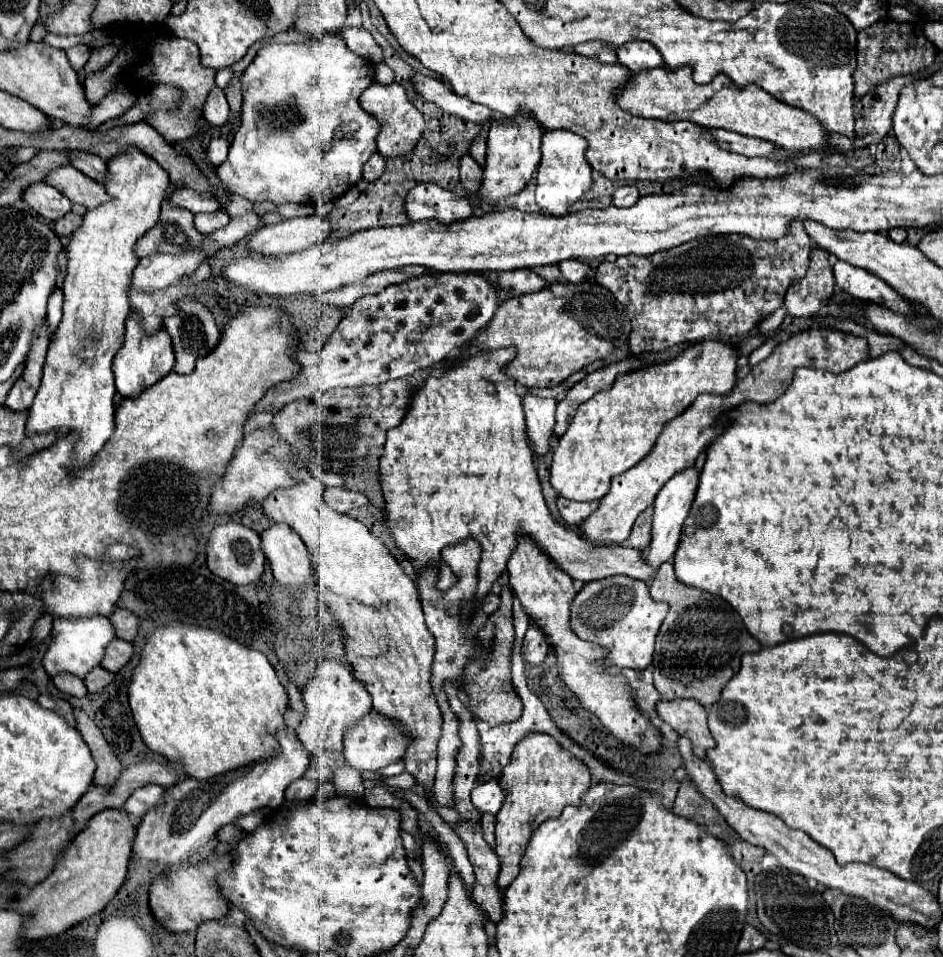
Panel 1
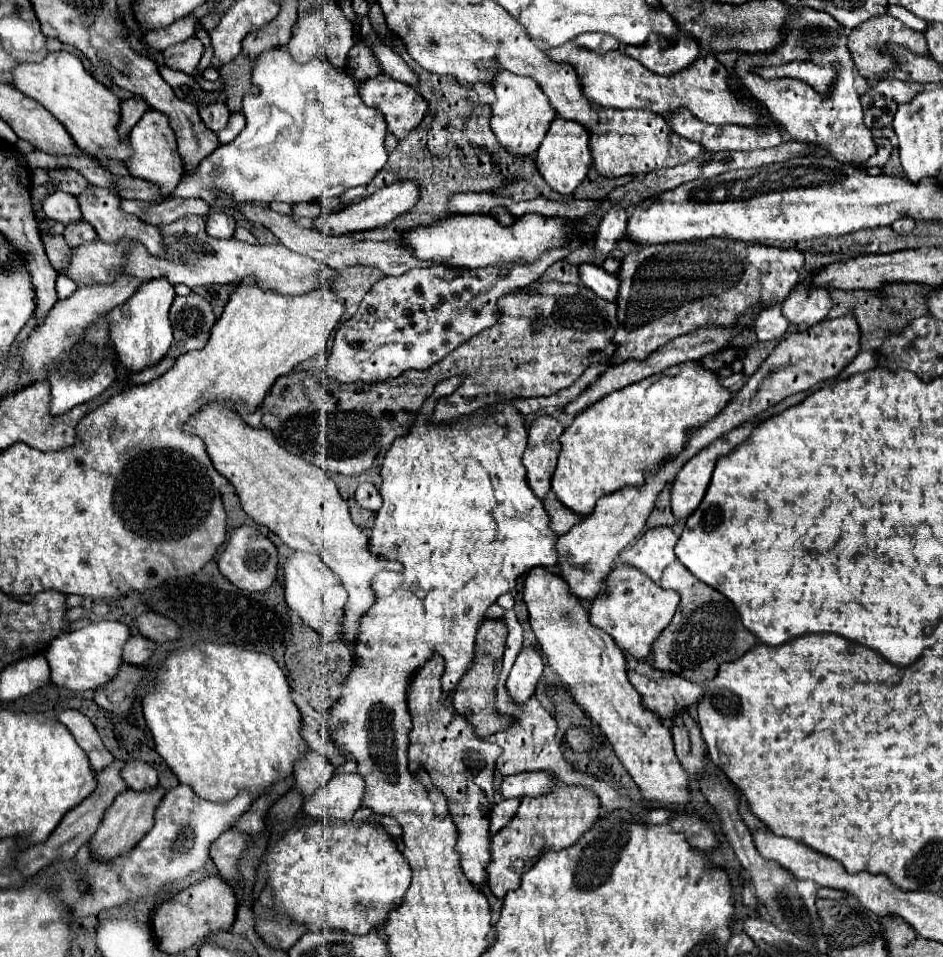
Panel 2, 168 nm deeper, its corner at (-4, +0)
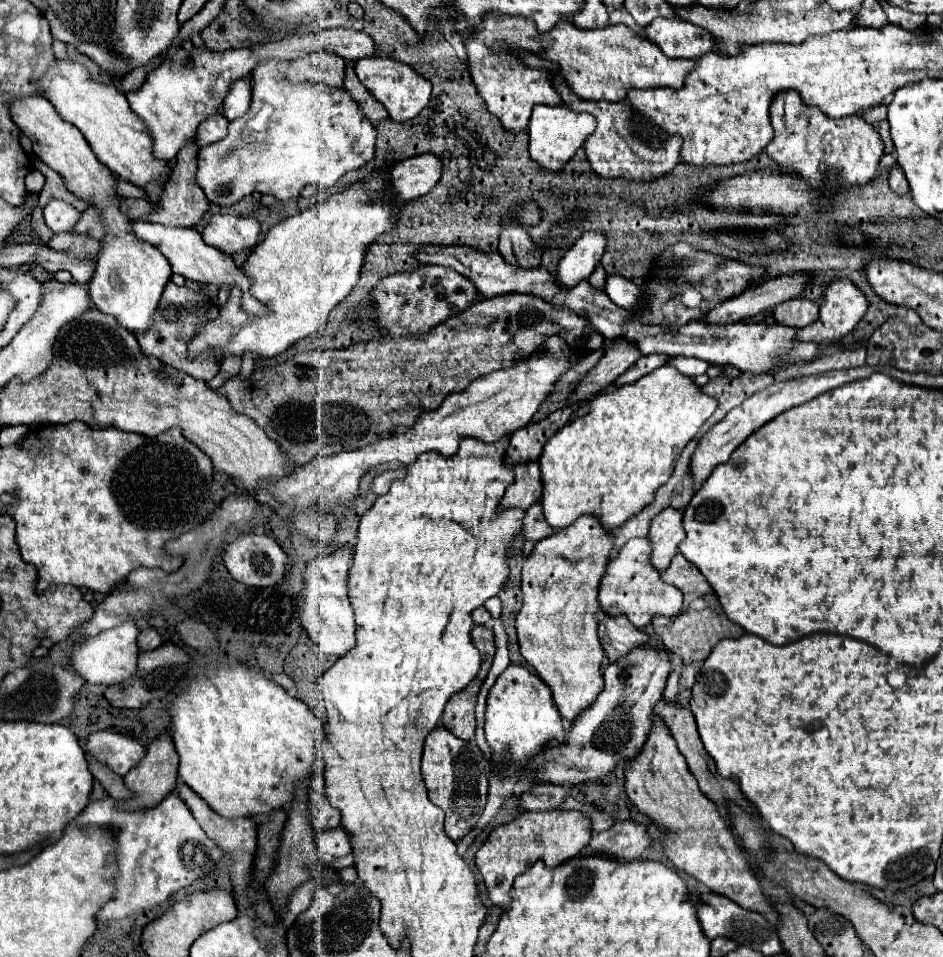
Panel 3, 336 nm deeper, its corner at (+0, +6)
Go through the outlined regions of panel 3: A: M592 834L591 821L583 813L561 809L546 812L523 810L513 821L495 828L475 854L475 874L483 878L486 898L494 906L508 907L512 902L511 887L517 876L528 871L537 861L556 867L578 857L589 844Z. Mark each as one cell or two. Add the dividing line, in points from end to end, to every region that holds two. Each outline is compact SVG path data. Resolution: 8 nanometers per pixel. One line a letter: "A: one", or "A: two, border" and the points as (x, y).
A: one

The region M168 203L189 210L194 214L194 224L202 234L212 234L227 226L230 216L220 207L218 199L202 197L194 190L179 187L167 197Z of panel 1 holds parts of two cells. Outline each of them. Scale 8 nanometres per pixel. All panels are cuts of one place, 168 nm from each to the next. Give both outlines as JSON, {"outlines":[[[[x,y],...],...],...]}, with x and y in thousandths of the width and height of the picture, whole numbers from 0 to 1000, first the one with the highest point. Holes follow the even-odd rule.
{"outlines":[[[[193,195],[185,199],[181,204],[178,204],[177,208],[179,213],[200,219],[206,225],[234,218],[231,208],[214,206],[214,203]]],[[[234,217],[228,222],[206,225],[207,237],[218,247],[238,238],[244,232],[244,226],[239,220],[239,218]]]]}

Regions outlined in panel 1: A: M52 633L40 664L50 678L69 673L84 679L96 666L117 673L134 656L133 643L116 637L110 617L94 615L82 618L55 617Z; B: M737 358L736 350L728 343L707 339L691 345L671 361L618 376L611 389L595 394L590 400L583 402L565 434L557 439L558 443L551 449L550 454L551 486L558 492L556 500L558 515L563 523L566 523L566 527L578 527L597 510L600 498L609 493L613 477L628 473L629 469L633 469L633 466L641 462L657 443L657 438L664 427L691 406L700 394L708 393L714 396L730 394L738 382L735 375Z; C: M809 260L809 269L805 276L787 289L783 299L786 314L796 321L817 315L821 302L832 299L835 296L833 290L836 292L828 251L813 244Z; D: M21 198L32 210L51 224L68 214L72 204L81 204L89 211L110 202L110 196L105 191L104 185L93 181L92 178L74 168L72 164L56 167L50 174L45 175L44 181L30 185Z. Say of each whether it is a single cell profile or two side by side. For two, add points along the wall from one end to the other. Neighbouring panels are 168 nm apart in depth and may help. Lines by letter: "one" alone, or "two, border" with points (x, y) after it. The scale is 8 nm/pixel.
A: two, border (116, 637), (105, 649), (100, 665)
B: two, border (558, 496), (561, 495), (569, 500), (598, 501)
C: one
D: two, border (44, 181), (58, 189), (72, 203)

